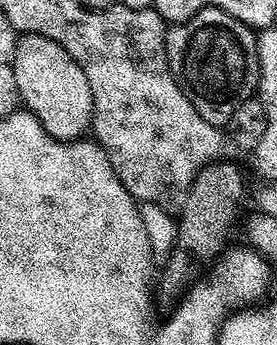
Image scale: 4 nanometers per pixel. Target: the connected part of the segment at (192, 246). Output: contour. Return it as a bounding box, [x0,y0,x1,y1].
[167,158,243,287]

